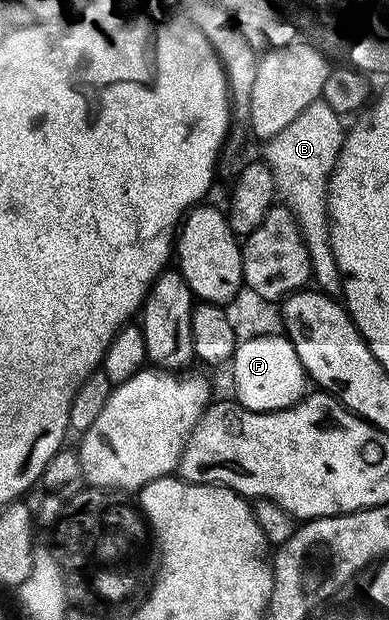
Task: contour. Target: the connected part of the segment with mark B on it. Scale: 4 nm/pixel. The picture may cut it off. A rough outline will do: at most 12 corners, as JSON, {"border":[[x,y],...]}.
{"border":[[321,99],[262,145],[312,268],[341,292],[328,178],[346,132]]}

